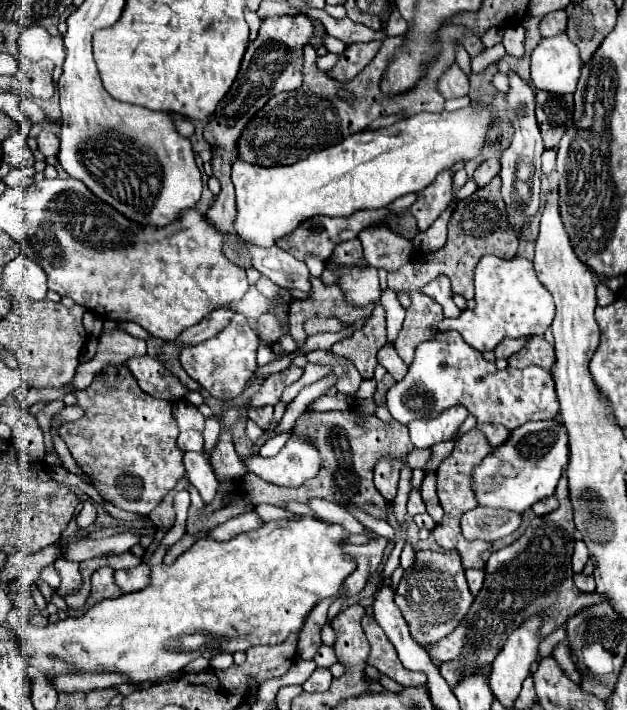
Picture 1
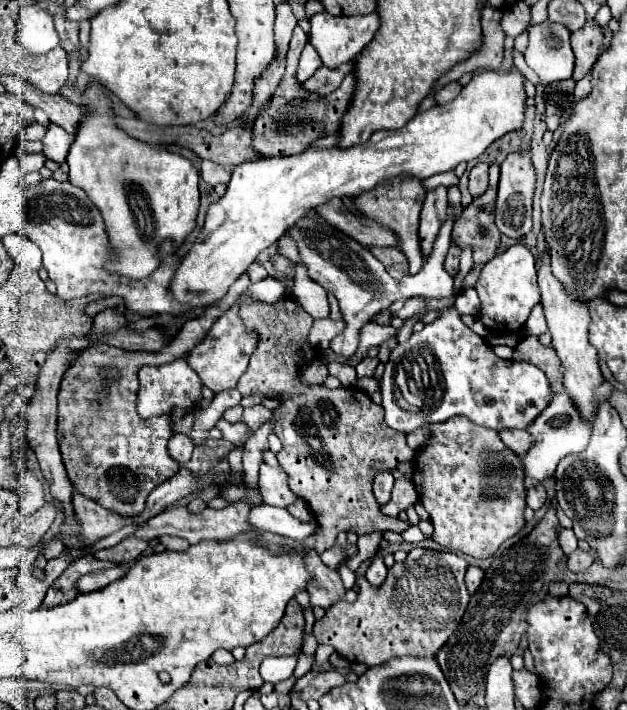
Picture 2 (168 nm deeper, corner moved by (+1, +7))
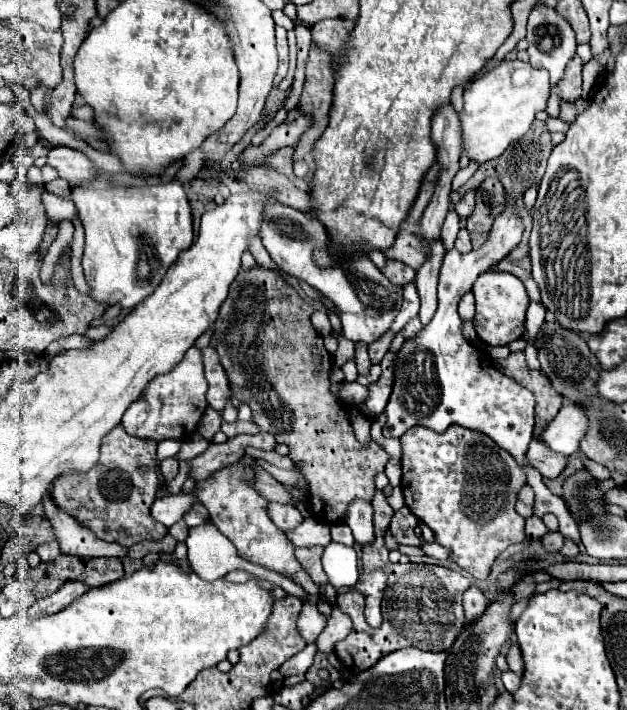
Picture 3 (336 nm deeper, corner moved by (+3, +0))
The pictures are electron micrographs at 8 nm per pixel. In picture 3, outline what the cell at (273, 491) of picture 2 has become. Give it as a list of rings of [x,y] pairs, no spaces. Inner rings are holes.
[[[269,503],[269,515],[271,515],[271,521],[283,529],[283,531],[289,531],[289,529],[295,529],[297,525],[301,525],[303,517],[301,513],[291,507],[291,505],[279,505],[279,503]]]

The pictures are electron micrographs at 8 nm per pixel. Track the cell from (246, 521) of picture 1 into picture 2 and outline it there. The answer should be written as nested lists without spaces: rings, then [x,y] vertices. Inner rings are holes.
[[[267,504],[253,506],[249,512],[249,524],[259,530],[269,530],[293,540],[305,540],[313,534],[315,522],[299,522],[285,508],[275,508]]]

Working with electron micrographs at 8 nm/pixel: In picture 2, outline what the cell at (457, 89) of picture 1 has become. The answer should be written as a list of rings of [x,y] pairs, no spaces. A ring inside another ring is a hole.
[[[455,80],[455,82],[449,82],[447,86],[443,86],[437,94],[433,94],[435,96],[435,100],[437,100],[437,104],[447,104],[447,102],[451,102],[459,92],[461,92],[461,84]]]

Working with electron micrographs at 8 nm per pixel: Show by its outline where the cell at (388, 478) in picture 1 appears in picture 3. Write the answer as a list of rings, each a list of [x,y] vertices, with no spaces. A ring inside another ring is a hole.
[[[377,491],[373,497],[375,507],[375,539],[373,545],[363,545],[363,571],[371,573],[373,569],[381,569],[389,575],[385,593],[383,593],[383,627],[373,629],[367,625],[363,617],[365,599],[357,591],[345,591],[337,595],[337,605],[341,611],[353,621],[353,629],[347,635],[345,641],[335,645],[335,653],[339,661],[351,671],[361,673],[369,667],[373,667],[381,657],[389,655],[391,651],[403,649],[403,647],[417,647],[423,651],[447,651],[449,645],[453,645],[455,637],[465,625],[461,599],[465,589],[469,589],[471,581],[461,575],[459,571],[439,567],[439,565],[413,565],[411,571],[405,571],[405,575],[397,575],[397,563],[389,563],[389,550],[385,546],[385,530],[388,529],[393,517],[393,509],[387,505],[383,491]]]

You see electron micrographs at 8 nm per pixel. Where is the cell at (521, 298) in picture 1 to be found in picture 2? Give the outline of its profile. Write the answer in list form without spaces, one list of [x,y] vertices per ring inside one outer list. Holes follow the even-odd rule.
[[[515,244],[503,254],[497,254],[483,266],[475,290],[481,300],[481,322],[485,328],[499,332],[517,332],[527,322],[531,310],[539,304],[537,270],[531,250],[525,244]]]

